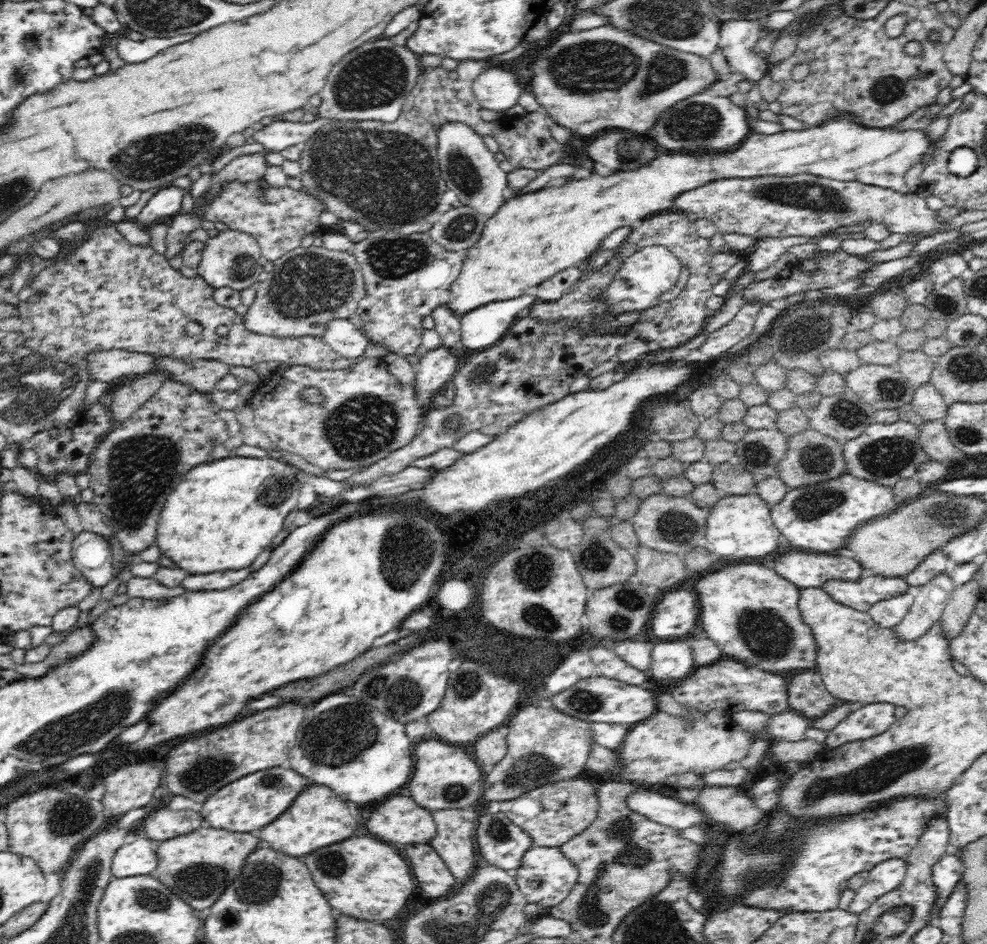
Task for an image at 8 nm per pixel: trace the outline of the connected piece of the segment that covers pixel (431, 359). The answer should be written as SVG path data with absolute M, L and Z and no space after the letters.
M444 344L435 349L426 350L416 365L416 395L419 392L432 392L441 386L450 385L450 380L460 368L460 356L452 347Z

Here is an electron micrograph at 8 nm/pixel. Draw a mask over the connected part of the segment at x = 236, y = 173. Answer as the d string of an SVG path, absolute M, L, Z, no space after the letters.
M256 152L253 154L243 154L236 156L218 174L211 177L211 186L208 193L215 195L219 191L219 186L224 181L251 181L262 179L266 174L266 168L270 166L266 153Z

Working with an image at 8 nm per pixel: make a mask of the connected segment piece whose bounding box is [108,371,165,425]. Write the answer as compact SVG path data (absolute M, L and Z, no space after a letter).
M160 371L144 374L142 378L114 391L108 411L116 425L128 420L165 381Z

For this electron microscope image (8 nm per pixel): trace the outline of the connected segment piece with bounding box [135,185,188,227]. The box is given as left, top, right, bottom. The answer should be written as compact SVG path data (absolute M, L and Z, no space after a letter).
M168 185L160 189L147 201L135 222L146 227L151 226L151 222L157 222L160 218L176 215L180 212L180 204L187 192L187 189L175 185Z

